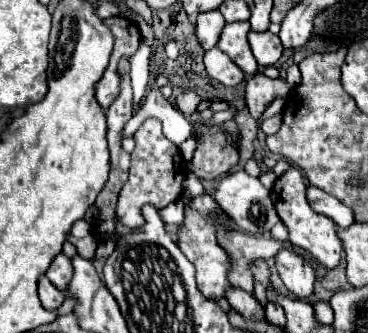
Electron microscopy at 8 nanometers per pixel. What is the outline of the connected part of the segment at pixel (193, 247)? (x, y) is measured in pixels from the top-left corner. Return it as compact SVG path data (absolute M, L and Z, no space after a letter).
M202 194L196 196L188 206L186 206L186 220L180 226L178 232L178 246L182 248L182 252L186 254L186 258L196 266L196 282L198 288L204 296L208 296L210 300L216 300L220 296L224 296L224 288L230 286L226 280L226 274L230 270L230 258L226 256L226 252L218 246L216 242L216 230L214 230L214 218L218 218L220 224L228 226L230 220L226 218L226 214L216 206L216 202L212 200L210 194Z

